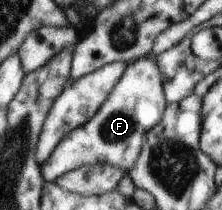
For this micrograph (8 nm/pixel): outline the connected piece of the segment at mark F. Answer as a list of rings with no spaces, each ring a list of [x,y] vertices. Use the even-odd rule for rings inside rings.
[[[150,55],[129,63],[118,84],[114,85],[112,92],[107,96],[100,110],[86,124],[71,130],[64,136],[55,146],[48,160],[40,165],[44,180],[54,183],[60,175],[68,171],[94,165],[114,165],[121,168],[124,174],[128,173],[135,167],[135,162],[138,160],[145,143],[146,133],[162,120],[167,103],[163,91],[161,72],[154,57]]]

